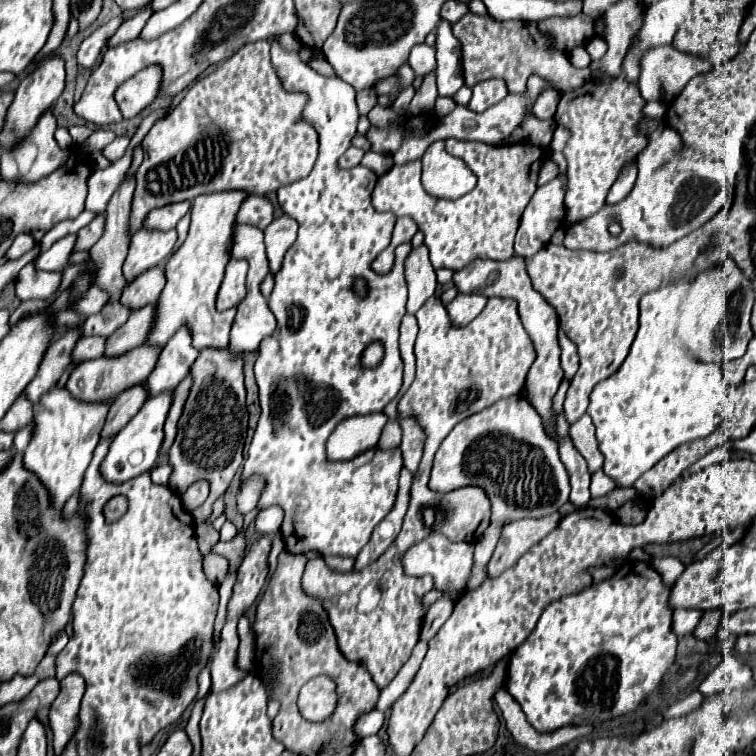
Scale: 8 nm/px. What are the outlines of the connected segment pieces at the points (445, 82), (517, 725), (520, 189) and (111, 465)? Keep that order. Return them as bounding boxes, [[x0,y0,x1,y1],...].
[[437,23,463,97],[495,687,593,753],[371,139,547,271],[101,391,173,483]]

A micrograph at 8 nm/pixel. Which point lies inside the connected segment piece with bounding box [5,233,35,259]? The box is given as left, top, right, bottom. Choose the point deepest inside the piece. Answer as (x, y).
(23, 243)

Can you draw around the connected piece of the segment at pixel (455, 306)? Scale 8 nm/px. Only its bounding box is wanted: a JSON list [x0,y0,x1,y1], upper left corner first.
[447,293,487,327]

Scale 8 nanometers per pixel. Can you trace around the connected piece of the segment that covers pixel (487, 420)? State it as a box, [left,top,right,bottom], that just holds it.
[429,395,569,591]

